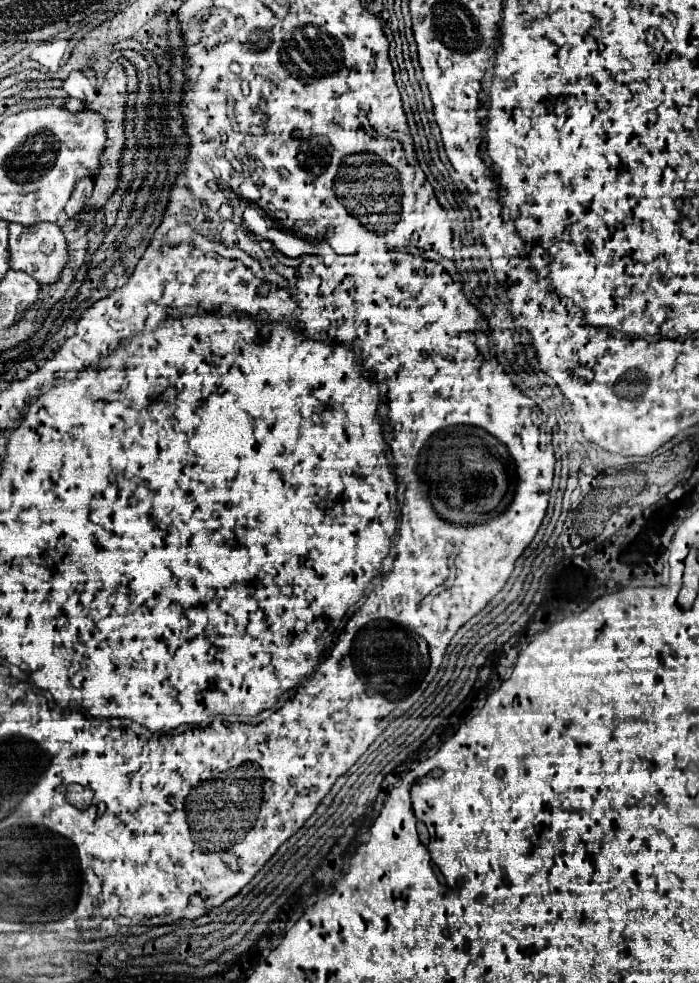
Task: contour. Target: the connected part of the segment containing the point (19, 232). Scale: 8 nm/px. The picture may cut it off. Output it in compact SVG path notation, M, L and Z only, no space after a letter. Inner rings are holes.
M12 222L8 226L8 252L10 252L10 268L28 272L36 278L38 284L52 284L58 280L62 266L66 266L66 240L60 232L58 224L52 222L38 222L34 226L24 226Z

